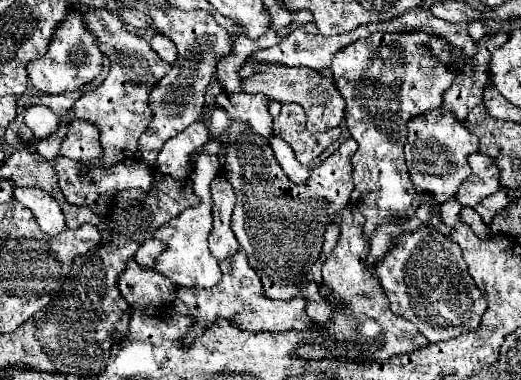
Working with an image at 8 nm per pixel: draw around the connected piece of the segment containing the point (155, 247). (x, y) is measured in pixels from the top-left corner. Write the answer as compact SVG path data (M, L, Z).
M152 239L150 243L142 243L142 245L140 245L140 249L136 251L134 259L136 259L136 263L142 265L142 267L152 267L152 265L154 265L154 259L158 257L160 251L162 251L162 241Z

